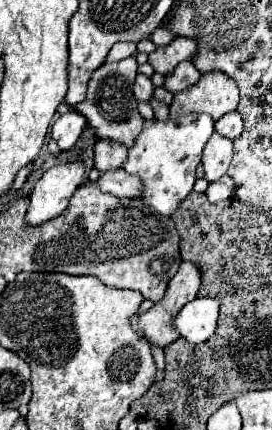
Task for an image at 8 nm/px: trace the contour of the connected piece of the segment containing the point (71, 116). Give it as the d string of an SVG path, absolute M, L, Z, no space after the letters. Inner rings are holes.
M69 111L55 121L51 129L51 137L55 139L61 151L67 151L77 143L85 125L87 125L87 119L83 119L83 115L79 115L77 111Z

